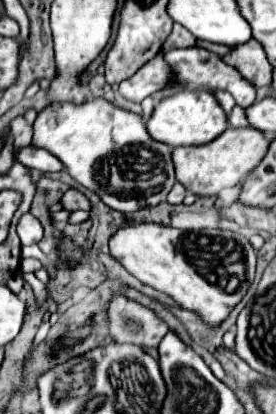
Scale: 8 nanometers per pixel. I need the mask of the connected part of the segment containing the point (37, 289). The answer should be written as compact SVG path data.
M20 272L22 278L25 282L27 282L30 286L32 286L37 305L42 306L47 297L45 284L43 284L33 273L22 273Z

